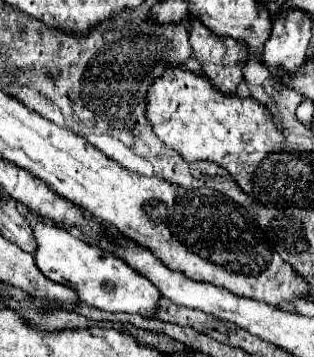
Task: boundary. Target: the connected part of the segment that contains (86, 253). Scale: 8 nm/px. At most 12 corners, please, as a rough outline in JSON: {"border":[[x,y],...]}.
{"border":[[49,222],[37,268],[105,312],[157,314],[161,292],[125,260]]}

